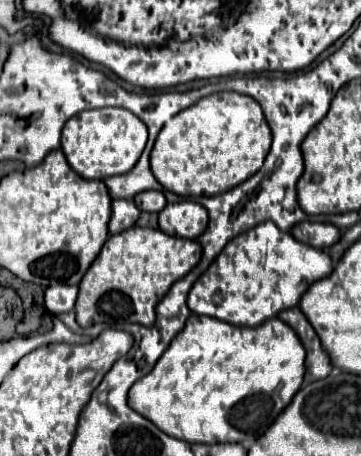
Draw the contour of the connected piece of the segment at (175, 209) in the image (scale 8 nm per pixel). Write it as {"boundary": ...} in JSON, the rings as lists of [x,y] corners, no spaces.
{"boundary":[[[182,200],[166,204],[158,214],[158,224],[170,236],[198,238],[208,226],[208,212],[196,202]]]}

